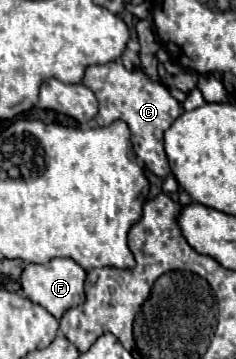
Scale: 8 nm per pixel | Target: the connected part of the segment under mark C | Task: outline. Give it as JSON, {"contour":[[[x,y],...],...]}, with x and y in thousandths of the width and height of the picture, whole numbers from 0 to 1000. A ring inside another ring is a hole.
{"contour":[[[449,175],[449,181],[390,181],[364,192],[356,226],[347,226],[415,276],[424,309],[407,320],[415,348],[466,348],[475,337],[508,331],[534,337],[559,370],[559,409],[585,443],[610,448],[610,460],[669,493],[703,493],[720,482],[712,443],[695,426],[695,365],[737,343],[737,331],[780,309],[771,292],[720,265],[712,242],[686,231],[644,226],[610,198],[542,198],[517,175]]]}

